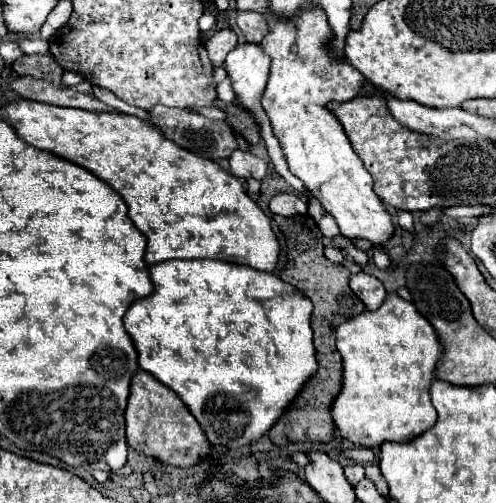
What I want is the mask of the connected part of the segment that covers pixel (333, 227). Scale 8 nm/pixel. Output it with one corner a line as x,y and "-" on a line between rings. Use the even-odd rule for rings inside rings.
326,214
317,224
324,237
334,238
340,234
338,225
330,214

